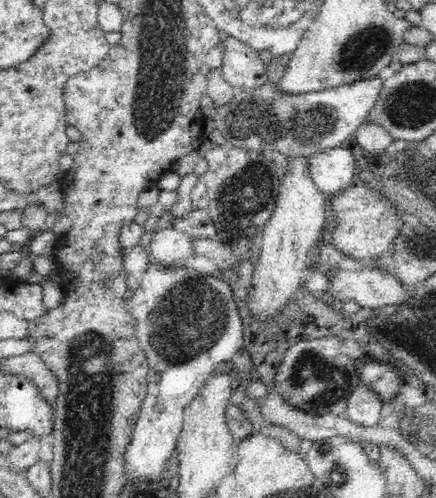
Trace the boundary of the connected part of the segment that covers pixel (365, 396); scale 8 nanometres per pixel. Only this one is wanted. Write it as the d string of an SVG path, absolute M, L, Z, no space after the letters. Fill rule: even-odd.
M358 383L348 398L345 416L362 426L376 426L380 421L382 399L372 387Z

